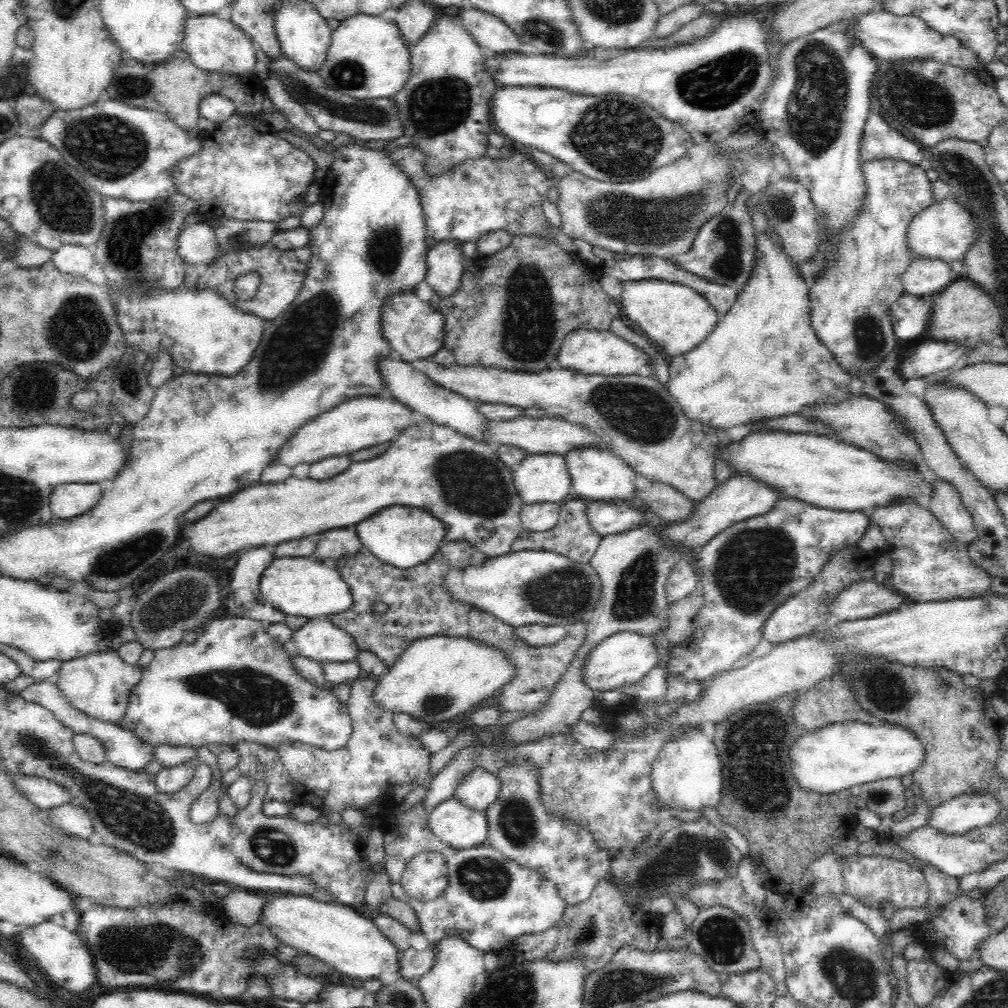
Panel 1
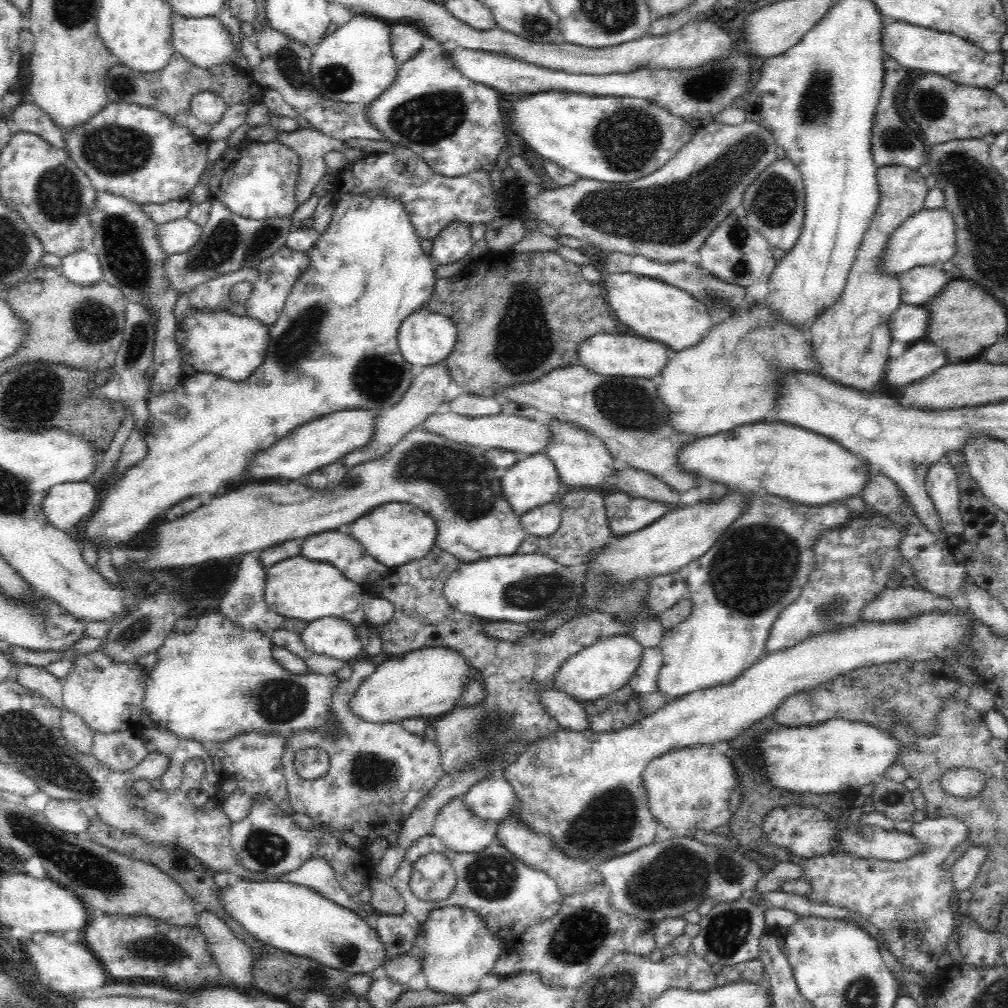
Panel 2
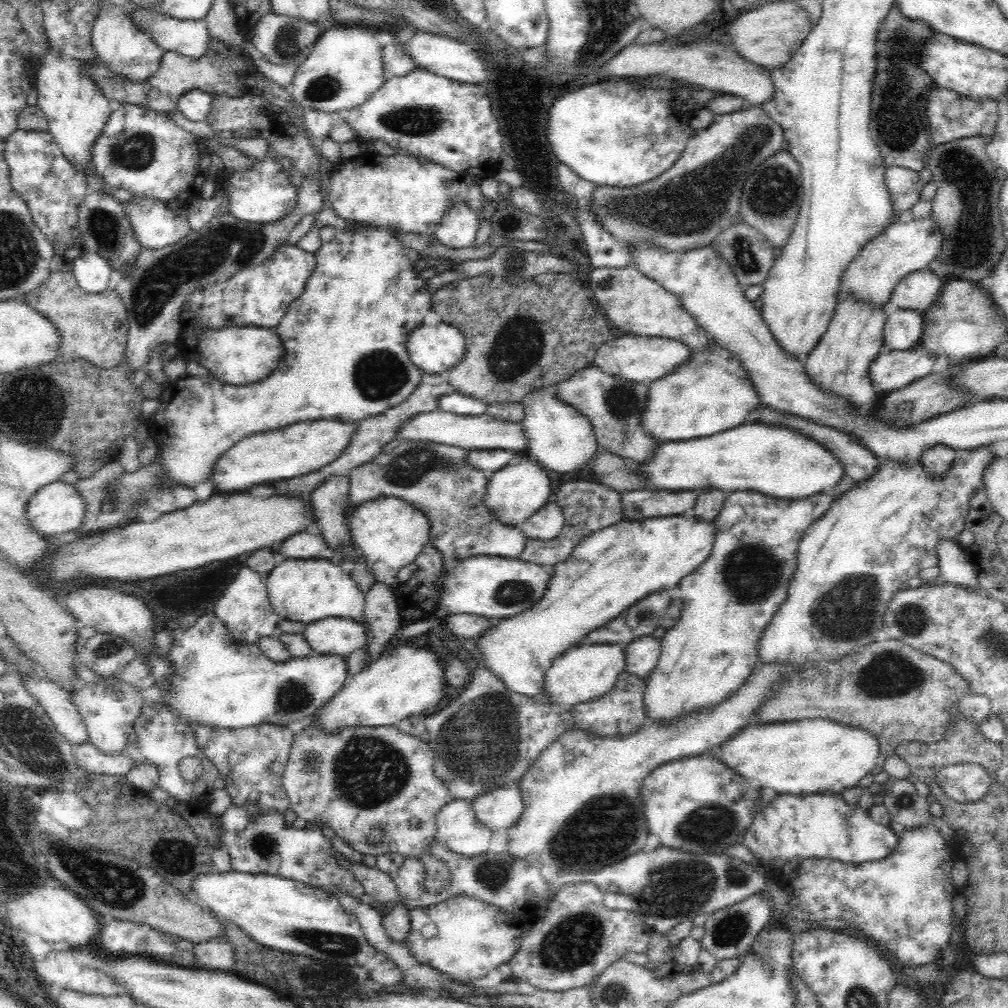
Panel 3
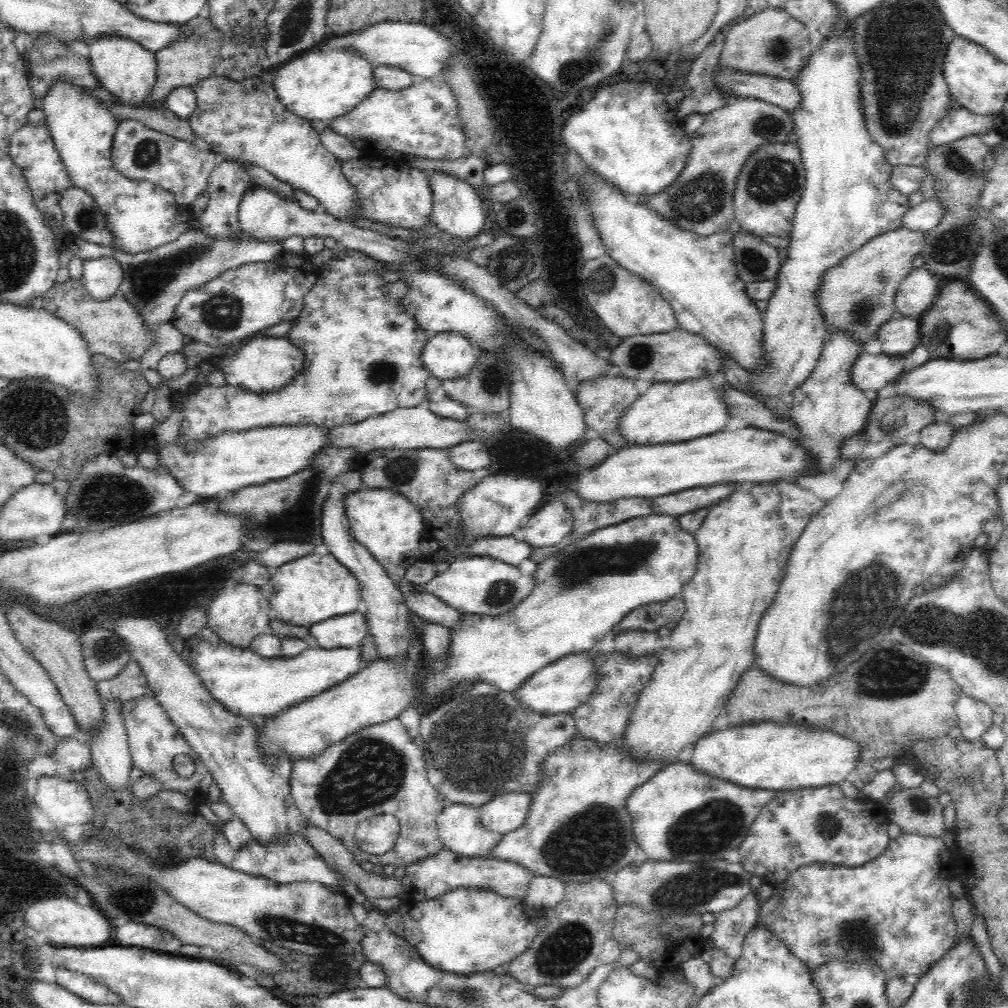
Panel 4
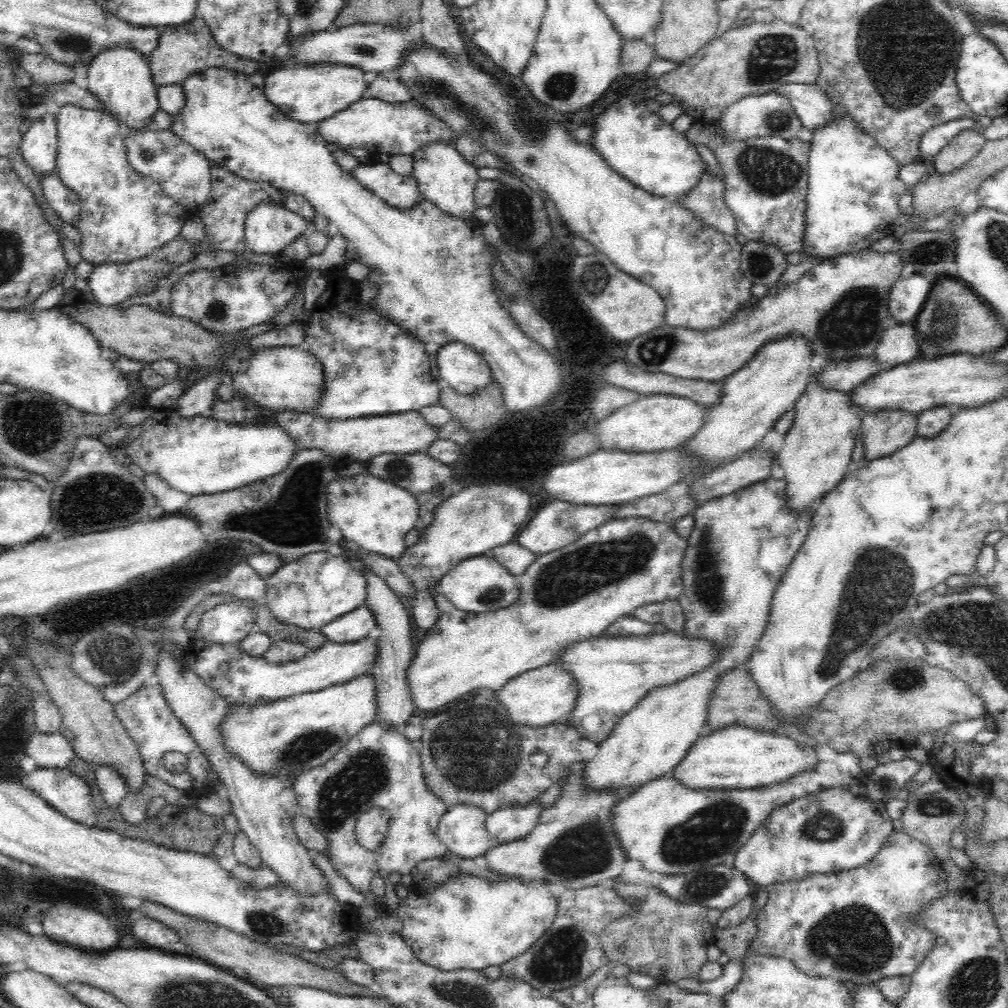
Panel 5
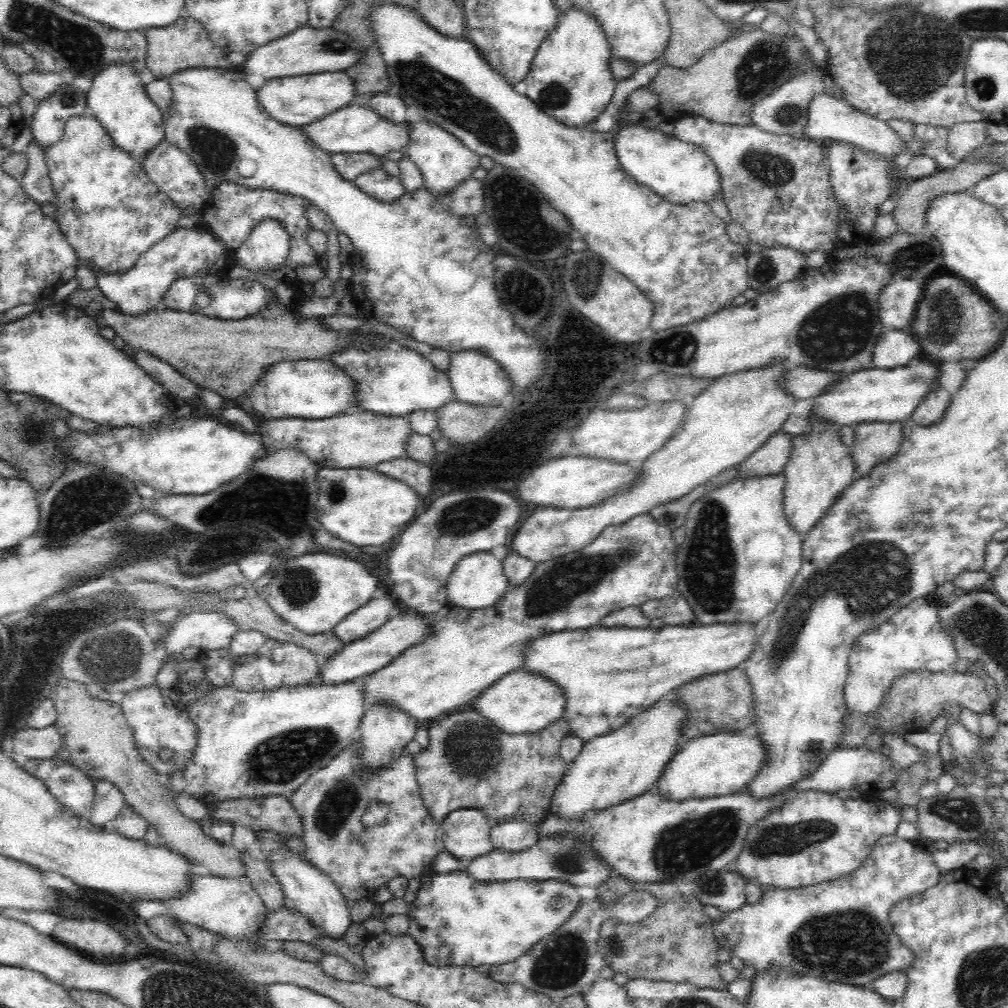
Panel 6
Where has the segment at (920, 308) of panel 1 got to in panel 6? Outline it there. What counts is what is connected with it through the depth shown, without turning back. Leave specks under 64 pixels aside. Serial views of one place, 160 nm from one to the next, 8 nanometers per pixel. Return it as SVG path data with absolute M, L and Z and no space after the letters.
M884 330L876 341L872 354L872 365L879 369L907 367L908 362L920 352L919 342L903 330Z

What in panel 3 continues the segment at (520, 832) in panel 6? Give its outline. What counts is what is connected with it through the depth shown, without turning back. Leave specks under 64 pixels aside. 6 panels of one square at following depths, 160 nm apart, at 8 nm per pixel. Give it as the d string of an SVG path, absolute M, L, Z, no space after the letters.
M518 785L496 787L472 802L475 817L492 832L508 831L524 810L524 801Z

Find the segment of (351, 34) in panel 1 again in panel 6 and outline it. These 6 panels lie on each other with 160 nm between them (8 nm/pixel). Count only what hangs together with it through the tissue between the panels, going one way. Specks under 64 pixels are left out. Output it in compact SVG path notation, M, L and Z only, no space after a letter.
M326 71L318 74L303 74L292 75L291 77L275 78L271 81L266 81L262 87L257 88L256 98L264 111L270 115L270 117L276 119L280 123L284 123L286 126L292 126L294 129L302 128L307 124L312 124L321 118L348 106L354 96L354 83L352 79L344 71Z

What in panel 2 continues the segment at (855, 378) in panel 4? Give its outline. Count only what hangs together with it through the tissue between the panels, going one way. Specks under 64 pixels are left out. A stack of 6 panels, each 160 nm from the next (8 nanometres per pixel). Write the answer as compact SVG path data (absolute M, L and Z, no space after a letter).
M918 341L899 358L891 358L883 379L891 387L908 386L948 364L945 353L931 342Z

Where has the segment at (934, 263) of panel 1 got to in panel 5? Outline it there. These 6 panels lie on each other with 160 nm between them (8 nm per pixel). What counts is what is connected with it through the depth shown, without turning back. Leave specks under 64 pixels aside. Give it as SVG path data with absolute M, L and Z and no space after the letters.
M920 275L900 278L890 290L888 296L888 313L891 322L896 324L914 324L916 316L931 294L932 284Z

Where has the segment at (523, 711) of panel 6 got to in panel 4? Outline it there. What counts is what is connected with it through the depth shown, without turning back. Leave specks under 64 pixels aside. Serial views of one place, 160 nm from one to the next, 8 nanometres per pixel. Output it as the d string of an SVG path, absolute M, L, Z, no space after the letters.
M589 652L569 654L532 673L516 690L519 702L529 711L543 716L560 716L572 713L585 704L596 686L596 669Z

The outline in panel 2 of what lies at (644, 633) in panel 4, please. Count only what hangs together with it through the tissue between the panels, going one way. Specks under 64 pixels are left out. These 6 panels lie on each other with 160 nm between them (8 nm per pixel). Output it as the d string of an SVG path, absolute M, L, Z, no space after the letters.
M658 646L642 648L642 658L636 672L629 677L627 684L640 695L653 694L656 691L656 680L663 665L663 654Z

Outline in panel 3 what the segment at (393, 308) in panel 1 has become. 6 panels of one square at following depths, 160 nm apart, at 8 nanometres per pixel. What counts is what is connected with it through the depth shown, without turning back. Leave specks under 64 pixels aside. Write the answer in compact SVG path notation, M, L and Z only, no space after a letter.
M441 322L436 326L416 327L408 338L410 359L422 372L446 376L458 363L466 358L465 336L455 326Z

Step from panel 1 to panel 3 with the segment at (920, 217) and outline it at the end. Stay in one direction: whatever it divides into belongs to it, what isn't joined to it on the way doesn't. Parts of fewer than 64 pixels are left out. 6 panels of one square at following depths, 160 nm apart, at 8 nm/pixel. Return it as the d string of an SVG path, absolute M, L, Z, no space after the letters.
M932 218L891 224L880 236L869 241L853 262L846 266L837 293L838 300L854 299L884 309L890 302L896 286L911 273L928 268L928 263L940 253L942 244L942 232Z

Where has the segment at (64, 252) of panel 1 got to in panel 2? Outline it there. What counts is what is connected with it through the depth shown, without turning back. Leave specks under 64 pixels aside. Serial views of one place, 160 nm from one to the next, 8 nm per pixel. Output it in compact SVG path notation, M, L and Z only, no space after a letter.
M91 249L66 256L61 260L60 267L64 277L78 287L90 288L104 281L100 259Z

